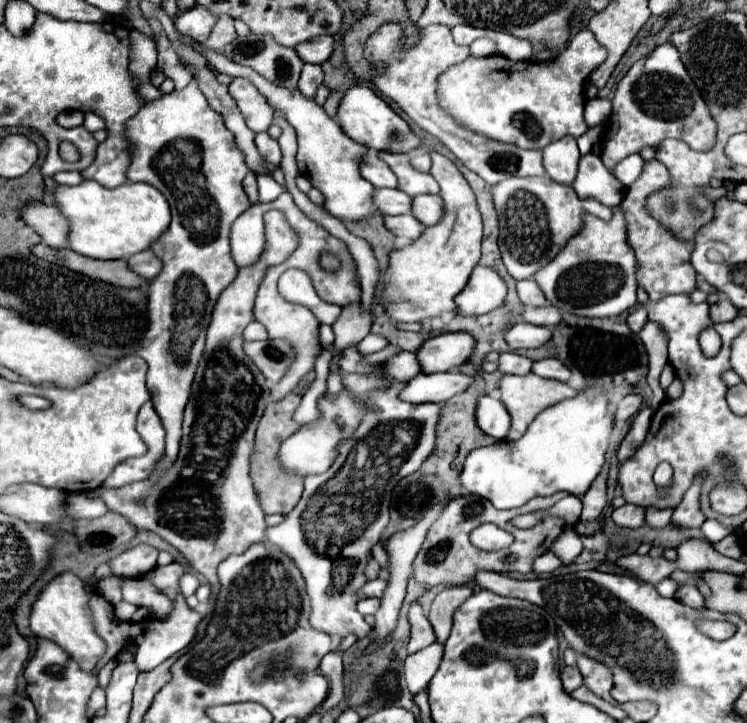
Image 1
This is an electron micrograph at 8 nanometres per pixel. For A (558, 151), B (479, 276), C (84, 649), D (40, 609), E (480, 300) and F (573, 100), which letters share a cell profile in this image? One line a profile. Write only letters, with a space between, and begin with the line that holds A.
A
B E
C D
F

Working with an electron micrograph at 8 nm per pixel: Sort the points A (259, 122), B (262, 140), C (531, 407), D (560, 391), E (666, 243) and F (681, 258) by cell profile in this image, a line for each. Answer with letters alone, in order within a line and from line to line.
A
B
C D
E F

